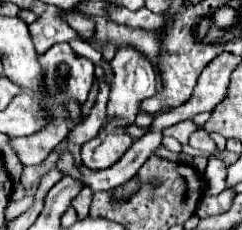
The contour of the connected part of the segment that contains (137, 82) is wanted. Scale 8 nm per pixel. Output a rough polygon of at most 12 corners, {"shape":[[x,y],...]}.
{"shape":[[119,46],[107,122],[83,144],[89,170],[113,166],[131,148],[127,126],[155,94],[151,62]]}

